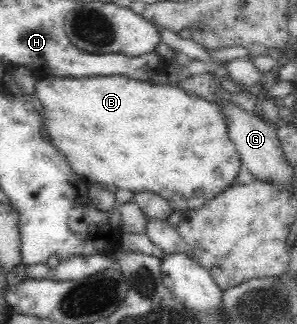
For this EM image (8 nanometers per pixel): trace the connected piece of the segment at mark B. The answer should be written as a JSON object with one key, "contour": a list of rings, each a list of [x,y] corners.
{"contour":[[[125,75],[92,76],[92,77],[58,77],[48,76],[36,81],[33,96],[38,101],[38,115],[41,119],[41,131],[45,137],[60,152],[66,160],[69,169],[76,175],[85,178],[85,181],[114,185],[117,189],[129,189],[132,192],[148,190],[160,194],[169,203],[170,208],[182,212],[186,209],[199,208],[206,200],[212,199],[217,193],[228,188],[231,181],[238,176],[238,165],[241,163],[234,144],[227,136],[227,125],[222,119],[221,109],[214,101],[191,96],[178,85],[155,85],[150,82],[139,81]]]}

